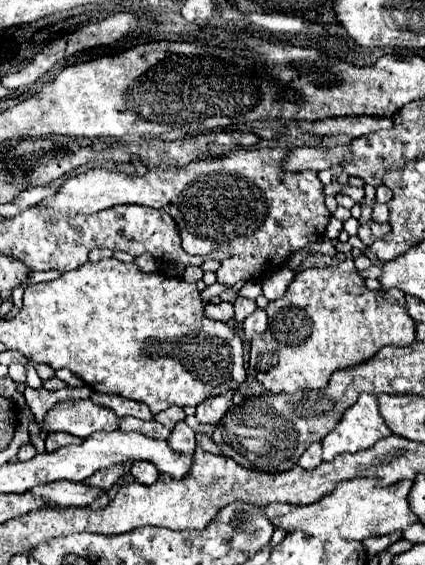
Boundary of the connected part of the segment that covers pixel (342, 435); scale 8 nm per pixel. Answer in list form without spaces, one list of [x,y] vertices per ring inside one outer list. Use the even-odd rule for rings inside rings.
[[[361,393],[357,403],[343,413],[341,423],[323,439],[323,461],[331,461],[341,453],[369,449],[387,435],[391,435],[391,429],[379,413],[377,395]]]

